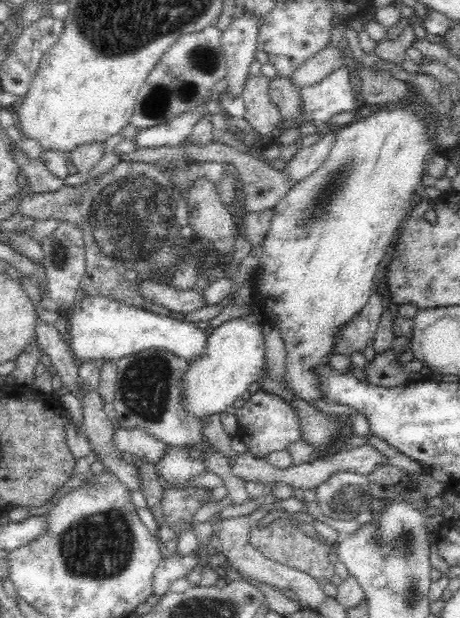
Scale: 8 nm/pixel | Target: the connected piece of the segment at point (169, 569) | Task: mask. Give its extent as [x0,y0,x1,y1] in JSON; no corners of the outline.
[152,549,199,601]

